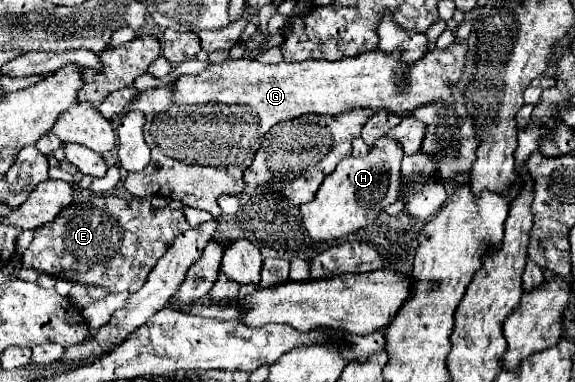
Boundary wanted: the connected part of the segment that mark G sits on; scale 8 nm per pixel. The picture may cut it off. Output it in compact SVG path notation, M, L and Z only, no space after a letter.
M453 42L447 48L427 50L421 60L409 64L401 78L405 80L403 88L397 88L397 72L403 66L401 52L383 52L373 50L361 56L343 58L337 62L329 60L303 60L303 62L279 62L279 64L261 64L257 60L225 60L221 64L207 64L205 70L197 74L183 74L169 86L157 86L143 90L133 102L133 110L141 110L147 118L145 122L145 142L151 148L151 162L145 170L127 174L125 190L137 198L163 196L179 200L185 206L205 210L211 216L221 216L217 198L221 194L241 194L245 188L243 174L253 162L257 148L261 146L263 136L279 122L293 120L305 114L325 114L339 116L357 108L371 110L389 110L399 116L409 116L413 110L433 104L447 102L453 104L451 86L455 86L463 74L467 62L469 46L465 42Z

